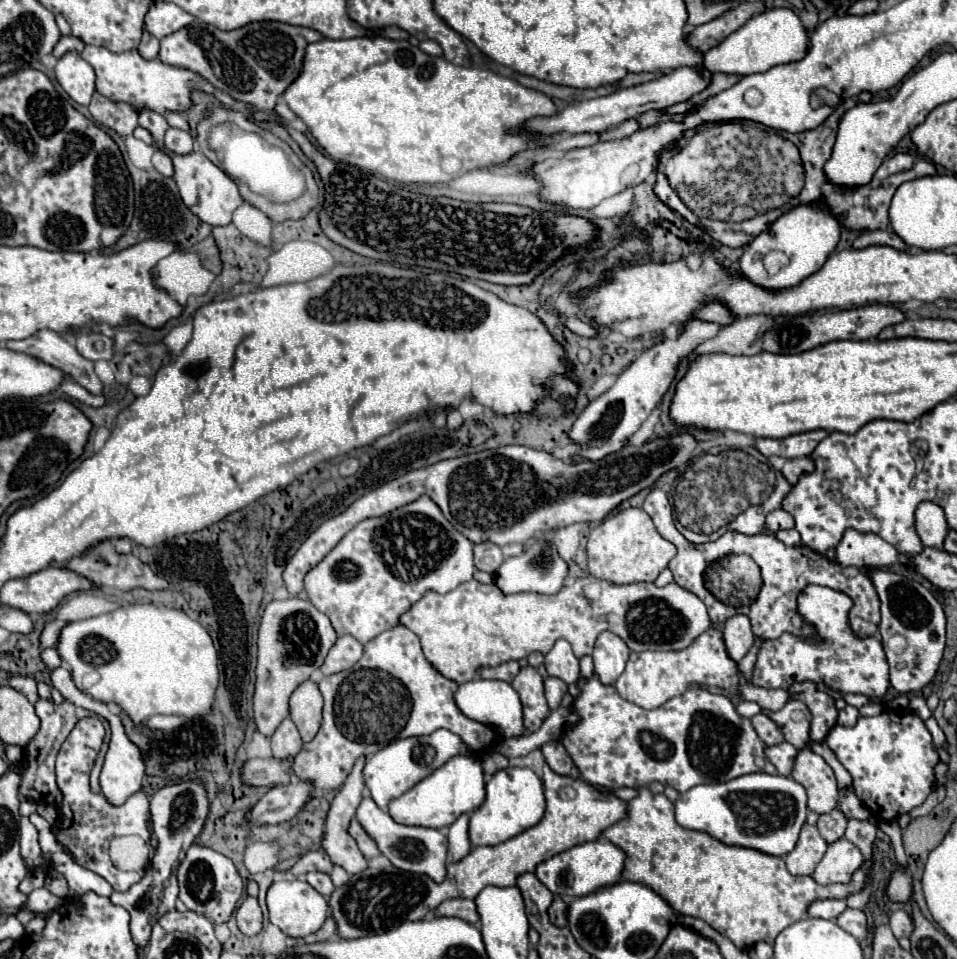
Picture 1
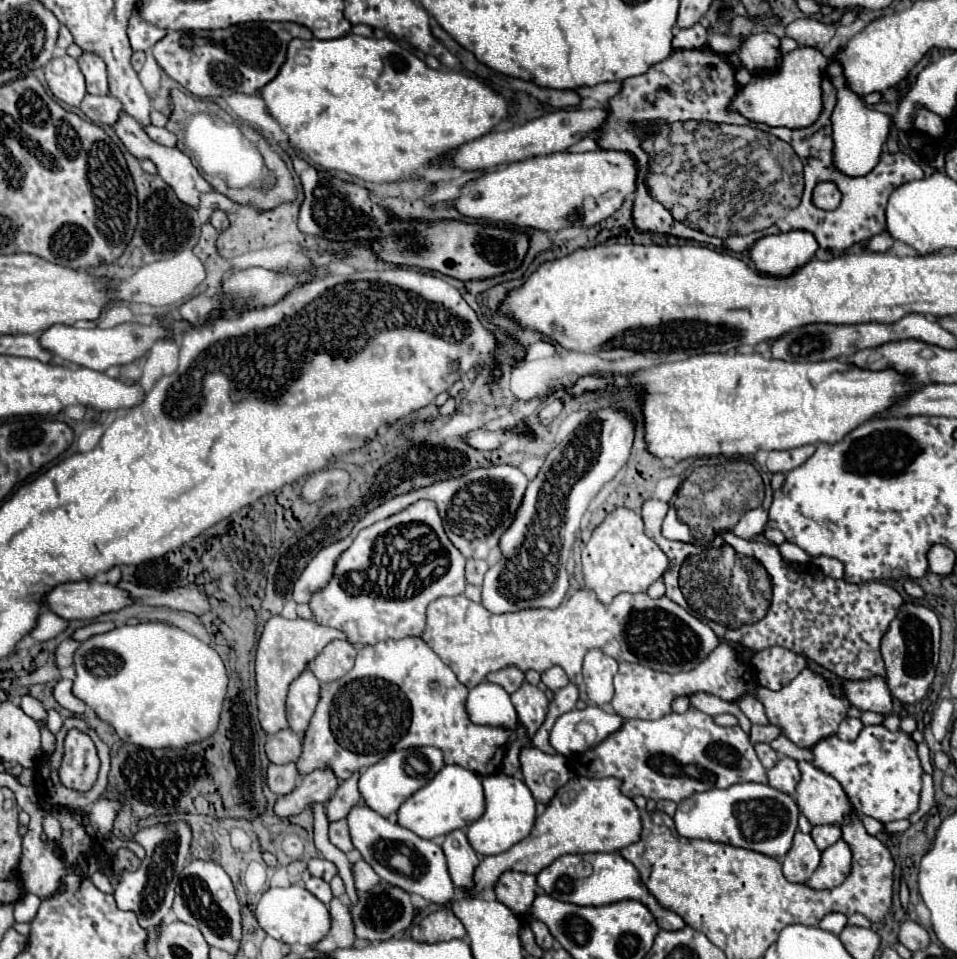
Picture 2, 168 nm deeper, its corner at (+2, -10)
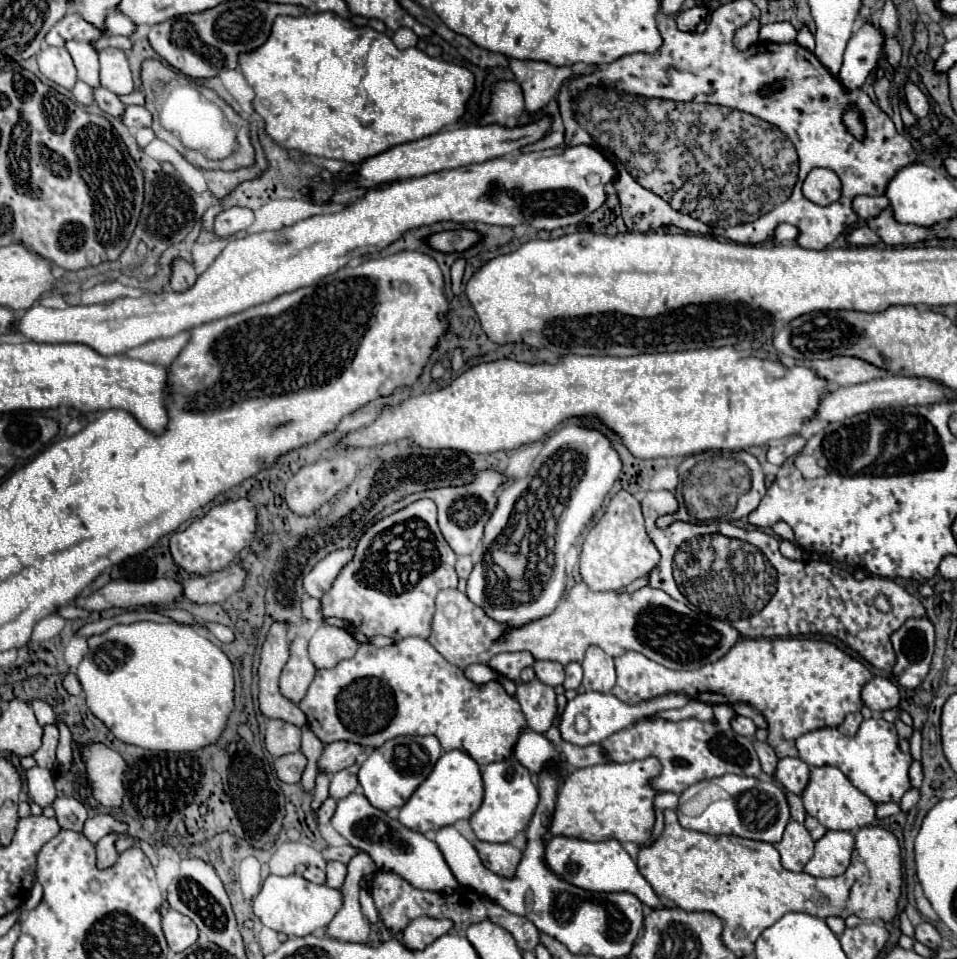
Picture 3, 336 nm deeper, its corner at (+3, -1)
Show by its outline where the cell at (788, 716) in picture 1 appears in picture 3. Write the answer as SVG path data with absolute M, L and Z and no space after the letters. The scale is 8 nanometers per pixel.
M739 715L731 721L731 727L733 727L735 733L745 735L745 737L753 737L753 735L757 733L757 725L755 725L751 719L747 719L747 717L739 717Z

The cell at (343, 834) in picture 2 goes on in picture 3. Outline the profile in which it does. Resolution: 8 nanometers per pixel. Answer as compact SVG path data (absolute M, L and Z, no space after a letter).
M329 797L329 799L323 803L323 807L319 809L319 823L321 823L321 825L327 825L327 823L331 821L331 817L335 815L335 809L337 809L337 801Z

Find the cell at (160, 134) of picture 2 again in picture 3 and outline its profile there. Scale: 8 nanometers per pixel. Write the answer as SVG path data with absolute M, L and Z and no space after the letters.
M131 105L131 107L125 109L125 117L121 121L125 121L125 125L129 129L143 129L143 127L151 127L153 117L151 117L151 113L145 107Z

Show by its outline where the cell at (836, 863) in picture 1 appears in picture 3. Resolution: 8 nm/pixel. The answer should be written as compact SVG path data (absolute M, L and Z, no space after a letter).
M827 831L827 835L815 843L815 855L805 865L805 873L813 877L835 877L845 873L853 843L855 839L849 831Z

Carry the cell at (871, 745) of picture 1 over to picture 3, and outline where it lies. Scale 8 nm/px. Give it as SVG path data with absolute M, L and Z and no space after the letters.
M881 717L863 719L857 735L847 737L839 733L833 727L817 729L811 733L805 733L797 739L797 749L801 761L807 765L833 765L849 777L849 781L867 795L875 805L881 803L901 803L901 797L911 789L909 781L909 765L913 763L913 757L909 753L903 753L897 745L897 729L893 723L887 723Z

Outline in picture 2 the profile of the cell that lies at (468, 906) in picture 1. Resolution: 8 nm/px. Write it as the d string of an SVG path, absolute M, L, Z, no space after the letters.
M438 910L422 918L418 924L412 926L412 938L416 942L442 942L452 938L464 938L466 928L454 916L452 910Z

